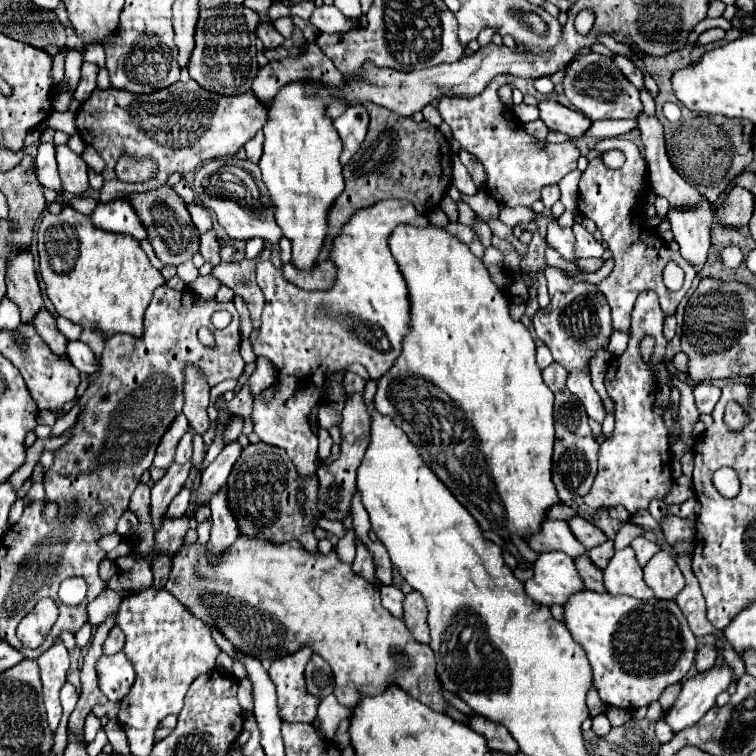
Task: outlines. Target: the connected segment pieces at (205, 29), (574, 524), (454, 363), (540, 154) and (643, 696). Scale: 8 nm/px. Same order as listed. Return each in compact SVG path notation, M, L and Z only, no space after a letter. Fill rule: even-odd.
M212 8L212 12L202 12L198 26L196 26L196 48L192 52L192 64L188 66L190 78L196 80L204 90L220 94L220 96L238 96L250 90L250 84L258 72L258 62L256 62L256 26L260 24L260 16L246 8ZM224 64L232 68L232 74L226 74Z
M580 516L572 518L568 524L570 524L574 536L584 544L586 550L592 550L594 546L600 546L600 544L604 544L608 540L606 534L600 528L596 528L594 524L590 524L588 520L584 520Z
M400 226L396 232L390 236L390 250L400 266L400 272L408 284L410 292L410 304L412 304L412 330L404 340L404 348L400 354L400 360L392 366L392 370L380 378L378 382L378 392L374 398L374 406L380 414L386 414L394 420L396 426L400 426L412 444L420 450L420 456L424 462L432 468L432 472L448 486L448 490L456 496L456 500L476 518L480 528L490 528L498 530L502 538L510 536L520 536L522 540L528 540L530 536L538 534L542 524L546 522L546 512L560 502L554 482L552 482L552 446L556 440L554 432L554 396L552 390L544 384L542 374L536 366L536 346L530 336L530 332L524 328L524 324L514 322L510 318L508 306L510 300L492 284L490 274L482 260L478 260L466 244L460 244L454 236L448 236L444 228L438 226L428 226L428 228L412 228L412 226Z
M496 76L496 80L492 80L488 88L472 100L444 96L438 100L438 112L450 126L454 140L458 140L460 146L476 156L476 160L486 168L488 194L504 206L530 206L540 200L540 190L544 186L556 184L568 172L576 170L580 150L572 142L548 144L544 150L538 150L534 138L518 126L520 122L516 116L512 116L510 108L506 108L498 98L498 88L506 82L506 76Z
M584 590L564 606L564 614L566 614L566 628L572 632L574 640L588 654L594 672L594 686L598 688L598 694L604 704L618 706L624 710L650 706L652 702L658 702L666 686L680 682L688 674L694 662L696 636L690 632L688 622L674 600L658 600L658 598L636 600L632 596L612 596L608 592L598 594L592 590ZM630 614L632 622L622 622Z

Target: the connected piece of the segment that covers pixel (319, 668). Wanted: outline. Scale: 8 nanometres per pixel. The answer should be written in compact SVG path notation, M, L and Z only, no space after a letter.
M314 654L312 660L308 662L306 668L306 682L308 682L308 692L312 692L314 696L326 698L328 694L332 694L332 672L330 672L330 664L322 660L322 656Z

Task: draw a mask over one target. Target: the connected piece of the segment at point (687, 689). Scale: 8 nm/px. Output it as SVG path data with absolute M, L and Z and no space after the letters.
M726 662L688 678L682 686L680 698L666 714L670 728L674 732L680 732L688 726L694 726L716 704L716 696L720 692L726 692L732 682L734 676Z

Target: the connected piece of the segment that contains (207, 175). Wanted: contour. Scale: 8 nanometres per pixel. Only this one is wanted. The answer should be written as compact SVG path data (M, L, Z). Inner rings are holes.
M232 156L232 160L210 160L194 174L196 198L216 214L218 224L228 232L232 240L248 240L258 236L268 244L278 244L282 232L274 220L274 208L266 192L268 190L264 188L258 164L240 160L236 156Z

